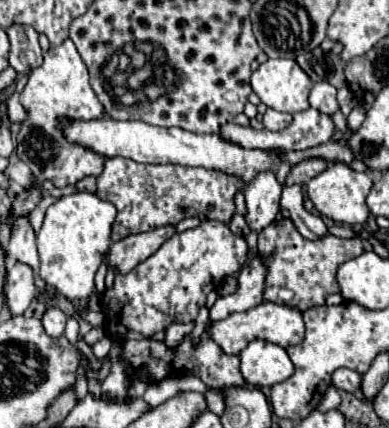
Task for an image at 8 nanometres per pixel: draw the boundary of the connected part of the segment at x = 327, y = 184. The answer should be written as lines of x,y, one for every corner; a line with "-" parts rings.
328,163
326,171
322,171
320,175
316,175
306,183
308,197
314,203
316,211
322,217
334,219
336,223
344,225
358,225
368,219
370,211
366,207
366,195
370,193
370,189
372,189
372,179
368,177
368,173
358,173
346,167
344,163

